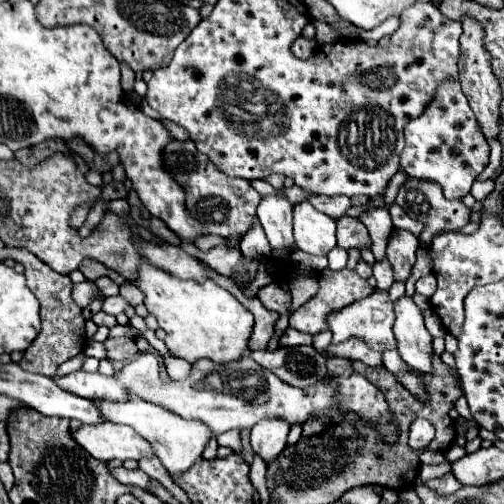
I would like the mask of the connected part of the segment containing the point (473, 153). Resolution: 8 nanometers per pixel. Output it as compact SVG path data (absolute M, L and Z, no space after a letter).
M448 79L436 87L432 105L408 125L404 125L406 147L400 153L400 171L412 179L438 183L446 199L462 199L470 193L474 179L488 165L490 147L474 119L474 113L460 89L460 83Z

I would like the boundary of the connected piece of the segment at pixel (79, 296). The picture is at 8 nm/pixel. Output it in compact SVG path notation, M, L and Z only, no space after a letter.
M84 281L84 283L74 285L72 297L74 297L74 301L76 301L80 307L86 307L86 305L92 303L94 299L100 299L100 301L104 299L104 295L98 291L98 287L96 287L94 283L90 283L90 281Z

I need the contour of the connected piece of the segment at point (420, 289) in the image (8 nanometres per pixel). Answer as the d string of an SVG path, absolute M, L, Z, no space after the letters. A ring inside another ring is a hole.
M430 273L426 277L420 277L416 281L416 293L424 295L424 297L432 297L432 293L436 291L436 277Z

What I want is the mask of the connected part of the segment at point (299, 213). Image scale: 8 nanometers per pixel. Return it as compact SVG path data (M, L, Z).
M308 203L294 205L296 247L310 255L328 255L336 247L336 221Z

